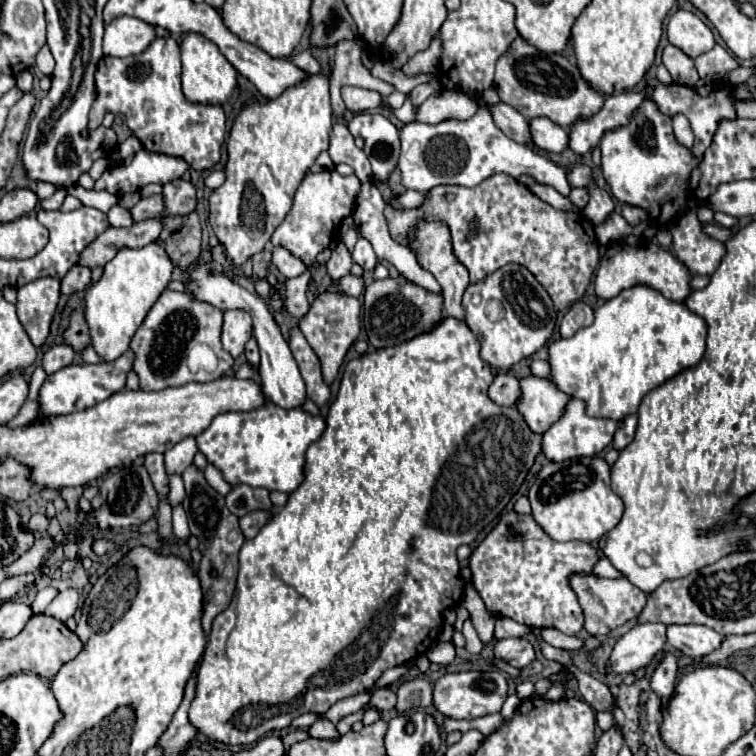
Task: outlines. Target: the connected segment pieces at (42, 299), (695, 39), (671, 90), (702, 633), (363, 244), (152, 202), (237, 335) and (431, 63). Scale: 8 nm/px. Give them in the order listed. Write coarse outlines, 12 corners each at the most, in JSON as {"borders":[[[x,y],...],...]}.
{"borders":[[[57,278],[17,290],[17,316],[35,346],[57,310]],[[677,10],[667,36],[691,58],[715,46],[699,16]],[[653,84],[665,116],[691,122],[701,158],[723,116],[735,116],[733,90],[719,86],[703,98],[681,84]],[[697,624],[667,626],[667,644],[693,660],[719,648],[723,636]],[[357,238],[353,260],[363,270],[373,270],[377,264],[371,242]],[[163,194],[141,198],[131,208],[135,222],[161,218]],[[223,314],[223,348],[237,358],[251,338],[251,316]],[[441,34],[423,52],[405,62],[401,72],[417,76],[437,74],[441,62]]]}

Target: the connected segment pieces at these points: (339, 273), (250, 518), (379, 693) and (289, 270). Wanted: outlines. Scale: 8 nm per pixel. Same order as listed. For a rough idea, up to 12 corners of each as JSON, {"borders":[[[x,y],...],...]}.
{"borders":[[[343,244],[333,248],[327,272],[333,280],[349,274],[351,254]],[[251,512],[239,518],[245,540],[255,538],[271,512]],[[389,688],[373,690],[369,706],[395,708],[395,694]],[[273,246],[271,266],[285,278],[305,272],[301,258]]]}

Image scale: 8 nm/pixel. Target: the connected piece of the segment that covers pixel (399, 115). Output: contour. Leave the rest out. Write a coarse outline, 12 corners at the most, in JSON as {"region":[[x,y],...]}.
{"region":[[411,100],[403,102],[401,108],[393,110],[393,116],[401,122],[415,120]]}

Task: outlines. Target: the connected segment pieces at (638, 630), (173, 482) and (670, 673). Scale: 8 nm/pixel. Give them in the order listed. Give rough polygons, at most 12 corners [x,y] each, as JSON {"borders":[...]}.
{"borders":[[[661,622],[635,624],[605,664],[611,674],[647,666],[665,646]],[[169,476],[169,500],[171,508],[179,506],[185,498],[183,478]],[[665,652],[651,674],[651,688],[669,700],[677,682],[677,658]]]}

